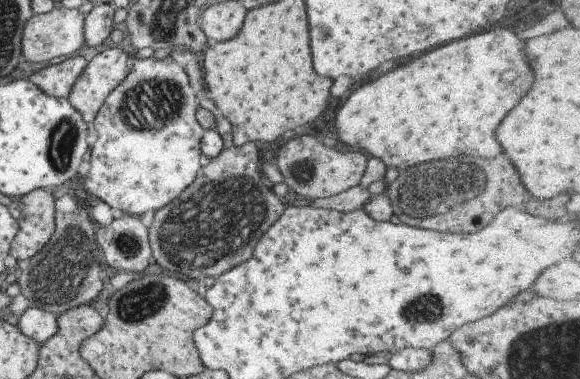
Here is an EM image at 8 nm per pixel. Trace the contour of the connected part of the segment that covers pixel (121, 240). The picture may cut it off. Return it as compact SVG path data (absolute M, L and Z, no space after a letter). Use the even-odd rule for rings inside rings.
M115 213L107 226L94 229L100 260L124 273L143 272L152 262L146 226L139 216Z

